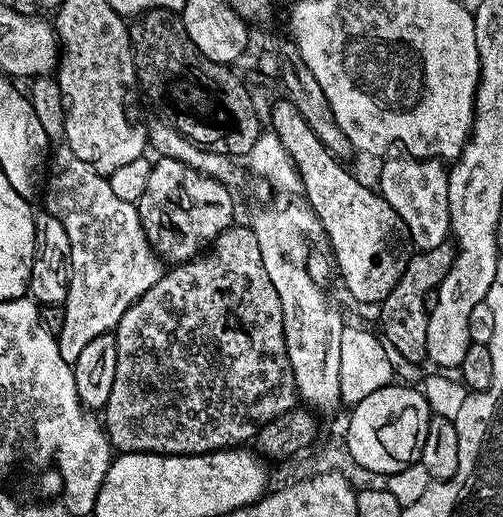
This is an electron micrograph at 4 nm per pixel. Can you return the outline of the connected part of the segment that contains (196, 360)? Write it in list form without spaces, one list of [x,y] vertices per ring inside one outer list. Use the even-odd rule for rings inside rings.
[[[236,224],[233,228],[232,225],[225,227],[223,234],[213,240],[203,254],[183,264],[169,267],[160,280],[154,282],[154,286],[150,286],[150,290],[146,290],[146,294],[142,294],[142,298],[138,298],[138,302],[134,302],[130,310],[126,310],[126,314],[122,314],[122,318],[116,323],[114,335],[118,366],[114,370],[114,390],[110,390],[108,404],[102,409],[102,427],[108,434],[109,444],[117,453],[157,452],[163,456],[197,456],[203,452],[221,452],[224,448],[234,448],[251,441],[256,431],[266,426],[266,422],[297,407],[298,389],[290,358],[286,350],[280,350],[286,348],[282,302],[278,298],[278,290],[274,290],[274,282],[270,282],[270,274],[266,274],[266,266],[262,266],[262,250],[258,250],[258,238],[250,226],[244,225],[243,228]]]

